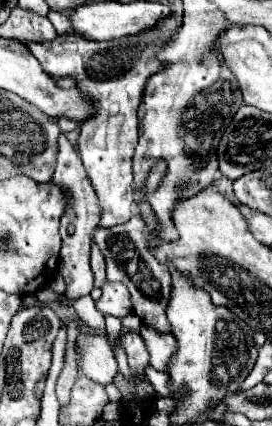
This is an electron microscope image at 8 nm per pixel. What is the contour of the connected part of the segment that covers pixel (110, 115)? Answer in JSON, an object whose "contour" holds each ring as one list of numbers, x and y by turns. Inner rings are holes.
{"contour":[[173,16,169,18,169,22,165,22,165,26,159,26,149,34,139,34,133,38,115,38,107,42,91,42,77,34,57,36,51,42,25,42,25,46,29,46,31,54,41,62,41,68,49,76,75,74,81,86,81,94,93,102,95,112,81,124,79,154,99,198,99,226,103,228,123,224,137,212,133,200,131,172,131,156,137,146,139,126,137,108,149,74,161,70,161,64,155,60,155,54,177,32,179,24,181,22]]}

